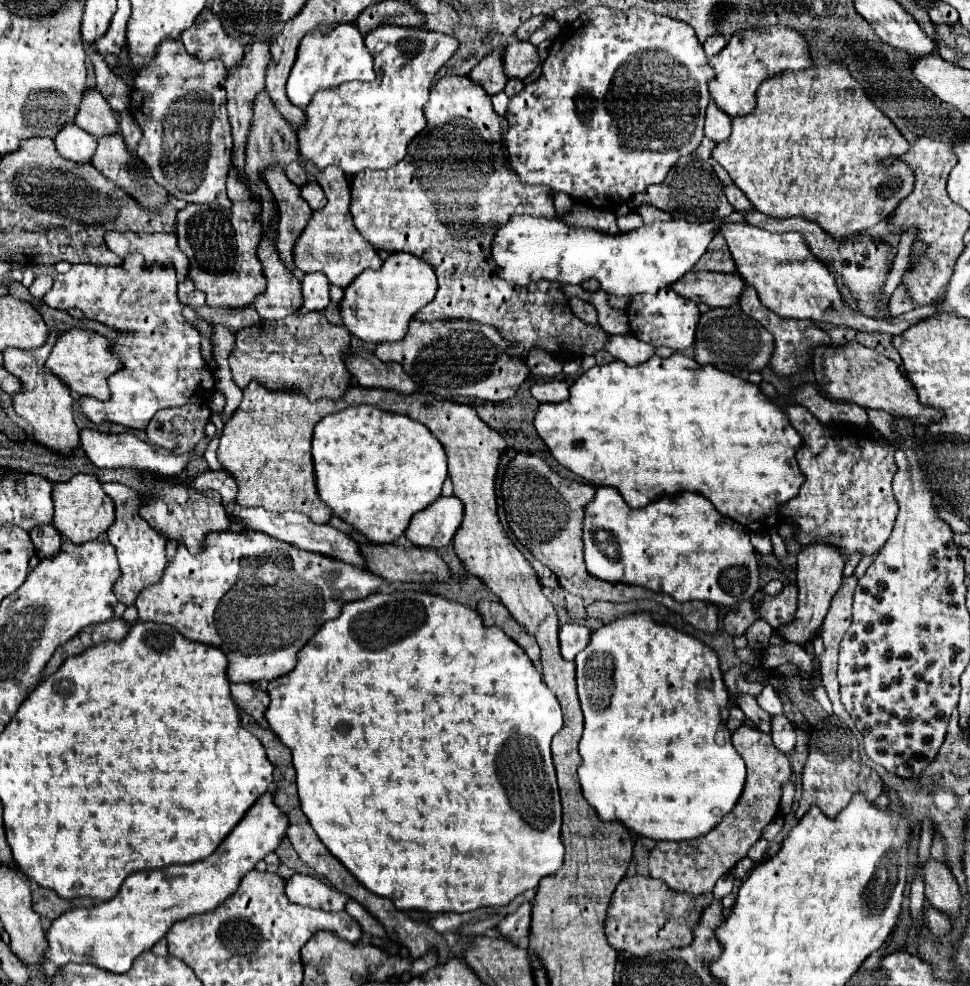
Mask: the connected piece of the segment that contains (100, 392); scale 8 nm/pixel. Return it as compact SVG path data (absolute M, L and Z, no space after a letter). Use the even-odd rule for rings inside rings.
M69 330L65 334L61 334L45 362L45 366L57 374L65 384L69 384L71 392L79 394L79 396L95 396L99 400L109 400L109 376L115 374L117 370L121 370L121 358L113 352L115 342L91 332L91 330Z

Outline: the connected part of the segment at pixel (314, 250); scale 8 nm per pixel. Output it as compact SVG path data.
M307 162L305 170L325 190L327 204L321 210L313 212L305 230L297 238L295 248L293 248L295 264L301 272L323 272L331 284L345 288L363 270L381 268L383 260L377 254L377 250L373 246L369 246L367 240L363 240L363 236L357 232L357 228L353 224L353 216L349 212L349 184L347 184L347 176L343 176L341 168L329 166L325 170L319 170Z

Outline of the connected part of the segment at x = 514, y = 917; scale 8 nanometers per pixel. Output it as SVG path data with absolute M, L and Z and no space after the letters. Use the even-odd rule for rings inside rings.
M523 902L517 908L517 912L507 914L497 926L497 930L511 942L517 942L519 938L527 938L529 928L531 928L531 902Z

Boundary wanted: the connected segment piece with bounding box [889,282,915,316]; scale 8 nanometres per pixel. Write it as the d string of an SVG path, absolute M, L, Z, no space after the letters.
M901 282L899 286L897 286L897 290L891 294L891 316L899 316L899 314L903 314L903 312L909 312L909 310L913 310L915 306L913 306L913 302L911 302L913 298L909 296L909 292L905 290L905 284Z

